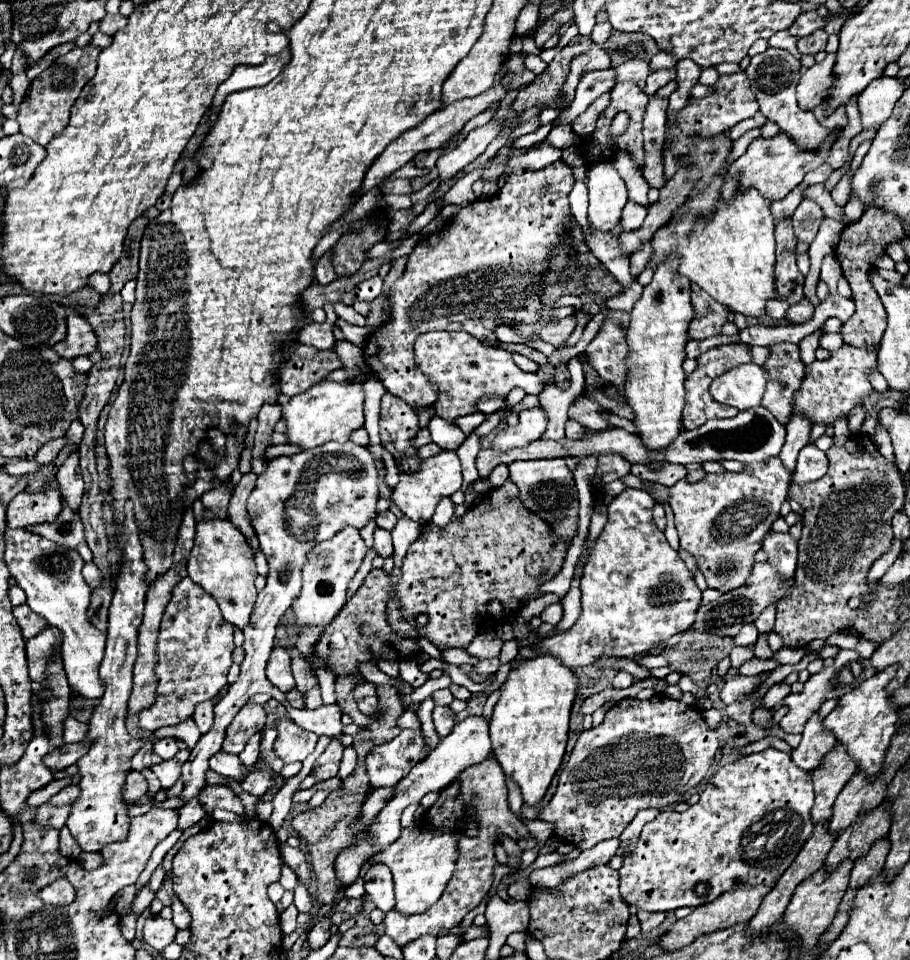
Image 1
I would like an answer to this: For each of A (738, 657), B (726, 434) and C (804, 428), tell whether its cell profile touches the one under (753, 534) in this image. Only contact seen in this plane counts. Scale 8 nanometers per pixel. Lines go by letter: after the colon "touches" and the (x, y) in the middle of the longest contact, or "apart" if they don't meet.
A: apart
B: touches (761, 460)
C: touches (784, 465)

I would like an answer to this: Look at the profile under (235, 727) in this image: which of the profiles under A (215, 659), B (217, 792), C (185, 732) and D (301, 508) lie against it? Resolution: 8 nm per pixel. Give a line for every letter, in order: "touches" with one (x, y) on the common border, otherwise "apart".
A: apart
B: apart
C: apart
D: touches (227, 726)

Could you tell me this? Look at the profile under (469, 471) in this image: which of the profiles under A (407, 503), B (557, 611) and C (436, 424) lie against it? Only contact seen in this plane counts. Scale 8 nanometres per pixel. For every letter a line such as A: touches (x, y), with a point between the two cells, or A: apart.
A: touches (461, 468)
B: apart
C: touches (462, 443)

